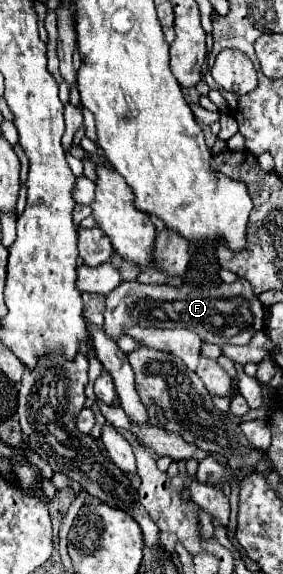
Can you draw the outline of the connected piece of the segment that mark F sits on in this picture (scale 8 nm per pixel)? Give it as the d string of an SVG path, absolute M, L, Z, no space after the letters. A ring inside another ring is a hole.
M238 279L232 285L144 285L138 281L120 283L110 295L106 295L106 323L104 331L112 341L126 335L130 327L154 327L154 329L176 329L184 327L196 331L202 341L222 345L248 345L252 337L264 327L264 307L254 295L246 279ZM220 315L224 323L220 323Z

